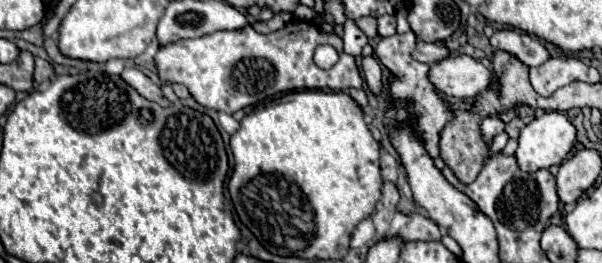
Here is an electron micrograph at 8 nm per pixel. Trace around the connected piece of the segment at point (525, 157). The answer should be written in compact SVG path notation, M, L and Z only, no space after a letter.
M545 112L543 116L529 122L519 134L519 148L515 152L519 168L525 172L535 172L539 168L559 166L571 152L575 142L577 142L577 128L571 124L571 120L563 112Z

